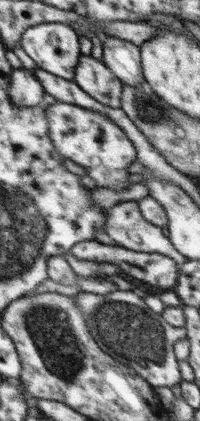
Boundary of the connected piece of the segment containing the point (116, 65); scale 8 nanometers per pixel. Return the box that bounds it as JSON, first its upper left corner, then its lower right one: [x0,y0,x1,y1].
[103,36,146,86]

